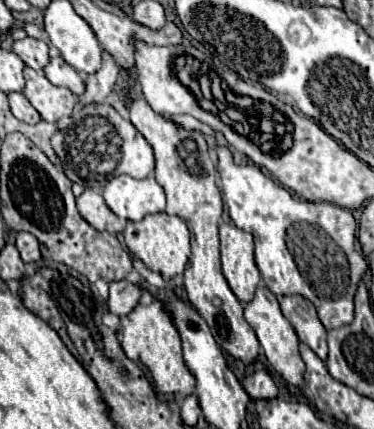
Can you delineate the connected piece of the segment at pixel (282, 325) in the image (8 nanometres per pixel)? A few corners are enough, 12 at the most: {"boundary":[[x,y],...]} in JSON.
{"boundary":[[256,287],[244,305],[268,363],[290,383],[304,383],[298,335],[278,299]]}

